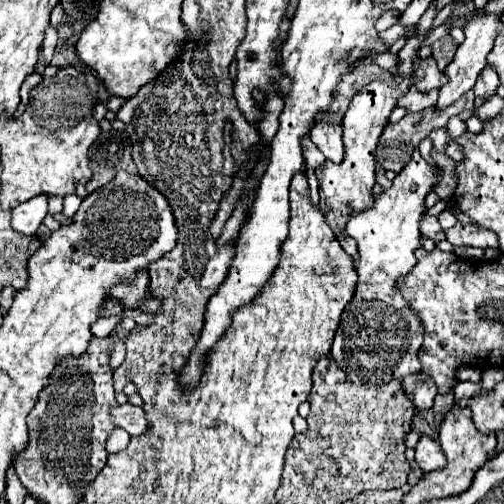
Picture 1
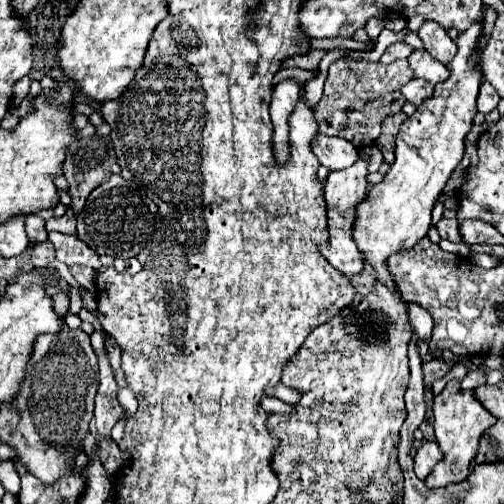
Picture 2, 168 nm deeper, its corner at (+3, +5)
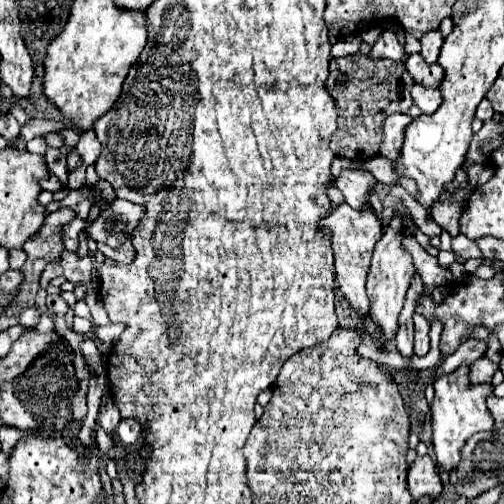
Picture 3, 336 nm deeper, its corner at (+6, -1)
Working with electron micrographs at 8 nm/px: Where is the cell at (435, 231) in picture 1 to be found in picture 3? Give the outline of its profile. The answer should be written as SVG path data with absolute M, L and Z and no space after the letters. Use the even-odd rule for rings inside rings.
M458 235L452 239L452 249L456 255L462 255L464 259L484 259L476 247L474 241L470 241L466 235Z

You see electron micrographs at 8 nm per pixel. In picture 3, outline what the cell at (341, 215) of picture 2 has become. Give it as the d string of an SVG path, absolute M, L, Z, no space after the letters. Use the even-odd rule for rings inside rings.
M342 203L338 207L332 207L330 215L324 217L320 221L320 225L328 227L332 231L332 239L330 241L332 241L332 249L334 249L334 269L336 269L338 289L342 291L342 295L346 297L350 307L356 309L356 313L362 317L364 333L368 337L372 337L372 341L378 347L384 347L384 337L380 335L380 327L376 327L376 323L368 315L370 301L368 301L368 295L366 295L366 275L368 275L370 259L372 259L372 249L374 249L376 241L384 233L380 219L374 215L370 205L366 205L362 211L356 211L348 203Z

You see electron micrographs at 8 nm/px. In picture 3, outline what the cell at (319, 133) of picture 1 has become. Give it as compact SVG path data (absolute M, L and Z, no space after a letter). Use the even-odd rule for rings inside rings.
M346 169L334 181L334 185L344 193L344 199L350 207L362 209L370 197L370 189L376 185L376 179L370 171L362 169Z

